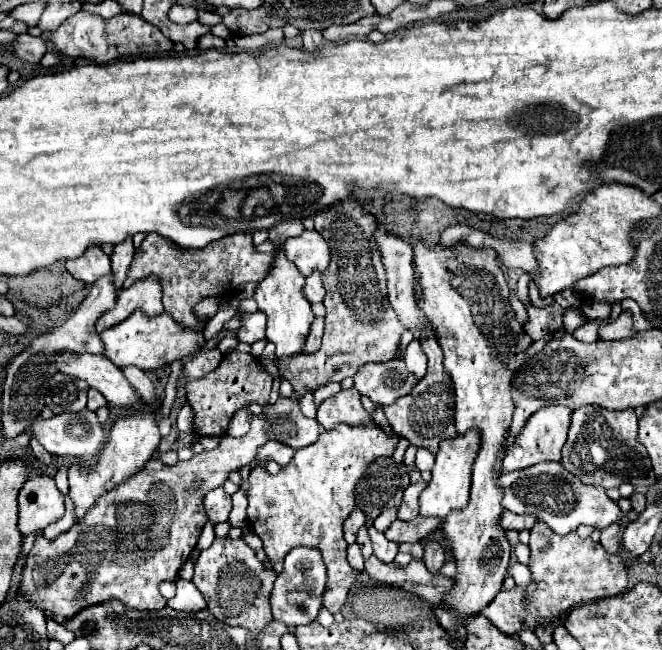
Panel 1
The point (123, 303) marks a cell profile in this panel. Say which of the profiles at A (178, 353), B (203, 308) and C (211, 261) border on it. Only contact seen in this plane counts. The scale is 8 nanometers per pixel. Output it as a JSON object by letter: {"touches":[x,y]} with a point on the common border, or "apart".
{"A":{"touches":[131,315]},"B":"apart","C":{"touches":[160,285]}}

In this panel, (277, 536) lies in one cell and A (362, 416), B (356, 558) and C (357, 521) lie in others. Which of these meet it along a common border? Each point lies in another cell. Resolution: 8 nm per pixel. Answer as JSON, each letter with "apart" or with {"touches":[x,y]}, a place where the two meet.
{"A":{"touches":[347,423]},"B":{"touches":[348,561]},"C":{"touches":[342,526]}}

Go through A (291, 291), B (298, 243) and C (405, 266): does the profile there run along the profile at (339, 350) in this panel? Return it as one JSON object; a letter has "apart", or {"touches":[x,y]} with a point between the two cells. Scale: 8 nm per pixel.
{"A":{"touches":[289,356]},"B":{"touches":[328,247]},"C":{"touches":[385,277]}}

